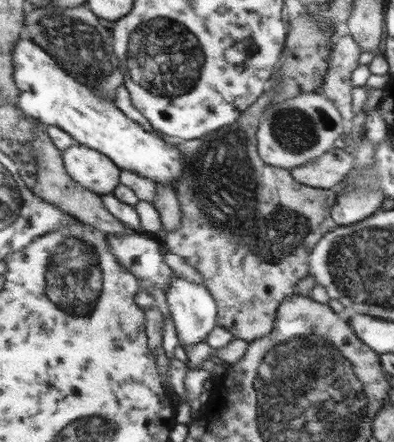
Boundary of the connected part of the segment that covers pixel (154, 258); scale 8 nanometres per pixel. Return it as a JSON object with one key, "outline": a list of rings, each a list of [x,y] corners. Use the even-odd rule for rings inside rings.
{"outline":[[[138,232],[129,235],[107,233],[113,253],[126,268],[136,274],[140,280],[154,280],[166,293],[175,276],[174,268],[166,262],[163,242],[153,235]]]}

